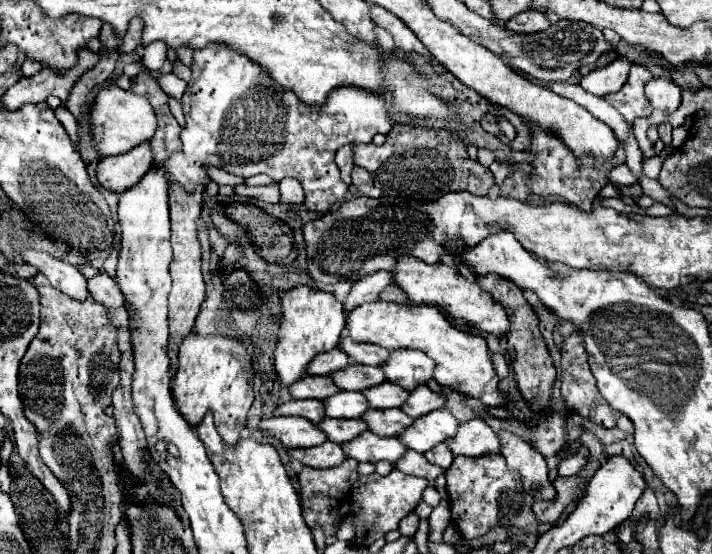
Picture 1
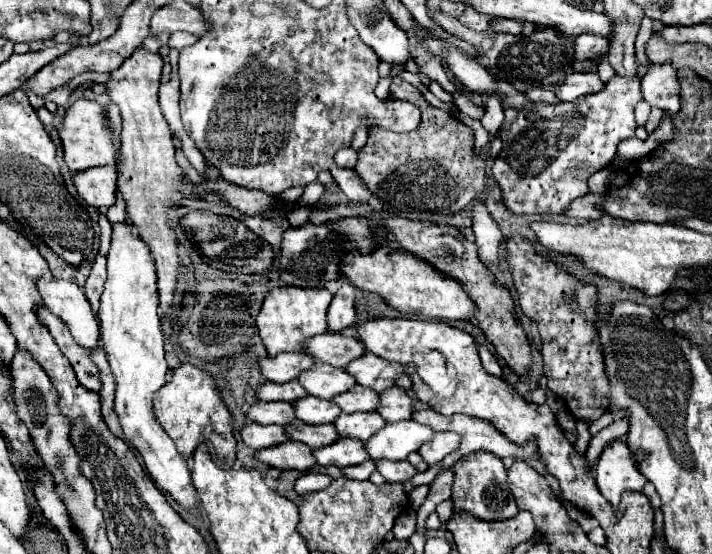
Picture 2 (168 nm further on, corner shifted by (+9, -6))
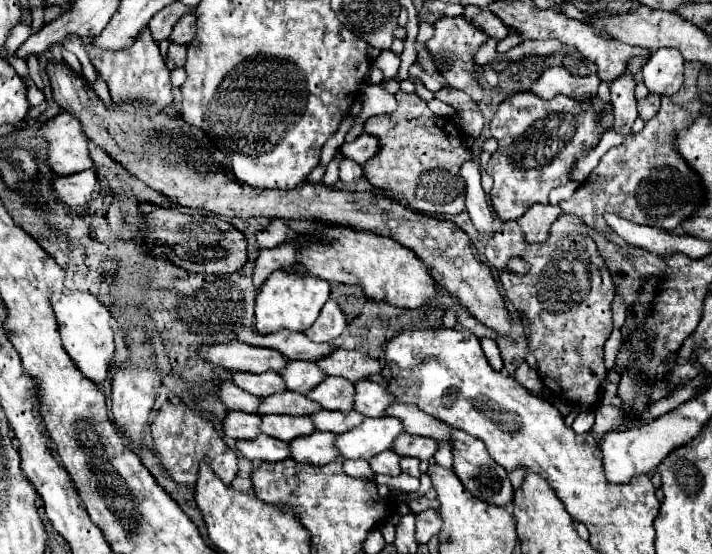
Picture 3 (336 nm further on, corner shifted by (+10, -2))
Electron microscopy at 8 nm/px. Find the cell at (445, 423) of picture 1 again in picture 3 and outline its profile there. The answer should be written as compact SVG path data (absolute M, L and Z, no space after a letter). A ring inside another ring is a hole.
M366 418L358 428L338 436L336 444L344 458L370 460L376 454L390 450L394 446L394 440L404 432L404 424L398 418Z

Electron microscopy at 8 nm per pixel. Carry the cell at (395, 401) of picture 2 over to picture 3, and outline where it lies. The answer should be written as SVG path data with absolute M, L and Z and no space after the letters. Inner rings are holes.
M362 380L356 384L356 398L354 398L354 410L362 412L364 416L386 416L386 408L394 402L396 398L386 390L384 384L372 382L372 380Z

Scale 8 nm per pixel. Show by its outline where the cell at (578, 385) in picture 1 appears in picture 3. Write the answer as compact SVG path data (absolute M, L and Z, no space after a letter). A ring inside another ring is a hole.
M562 214L556 224L550 230L550 236L546 242L530 244L524 238L522 228L518 222L504 222L502 228L490 238L486 244L486 258L488 262L500 272L500 282L506 290L506 296L514 304L516 310L524 312L530 322L530 352L538 360L538 374L544 382L544 386L578 406L592 406L598 400L598 388L600 382L606 378L606 366L604 366L604 342L612 334L612 312L610 304L614 298L614 284L610 278L608 268L604 266L604 260L600 258L594 240L588 236L586 228L576 216ZM522 258L530 264L530 270L526 274L514 274L510 272L508 260Z

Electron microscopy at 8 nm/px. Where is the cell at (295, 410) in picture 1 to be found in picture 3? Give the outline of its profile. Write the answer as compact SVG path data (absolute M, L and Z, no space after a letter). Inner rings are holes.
M222 382L218 396L228 406L228 410L240 410L240 412L250 412L250 414L258 414L260 412L262 398L244 392L242 388L238 388L232 382Z

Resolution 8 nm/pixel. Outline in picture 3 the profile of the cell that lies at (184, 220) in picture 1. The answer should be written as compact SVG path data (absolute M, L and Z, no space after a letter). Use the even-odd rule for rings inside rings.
M144 28L134 46L126 52L116 52L112 56L112 62L102 62L98 56L90 56L94 68L98 70L100 78L108 84L114 104L124 102L140 102L140 104L154 104L158 108L166 108L172 104L172 86L170 86L170 72L164 64L164 58L158 50L158 44L152 40L150 30Z

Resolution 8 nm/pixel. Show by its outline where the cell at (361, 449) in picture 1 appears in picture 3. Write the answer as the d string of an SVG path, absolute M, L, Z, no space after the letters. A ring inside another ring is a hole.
M316 430L310 436L300 436L298 440L290 442L290 448L294 448L292 458L302 464L322 466L340 458L340 450L336 446L336 434L332 432Z

